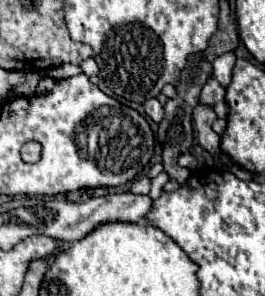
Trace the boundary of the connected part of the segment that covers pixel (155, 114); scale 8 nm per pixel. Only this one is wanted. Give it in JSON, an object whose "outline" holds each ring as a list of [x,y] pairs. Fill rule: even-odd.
{"outline":[[[152,98],[152,100],[146,100],[144,102],[144,110],[146,110],[146,114],[158,124],[160,120],[162,120],[162,116],[164,116],[164,110],[162,110],[162,106],[160,106],[160,102],[156,100],[156,98]]]}

